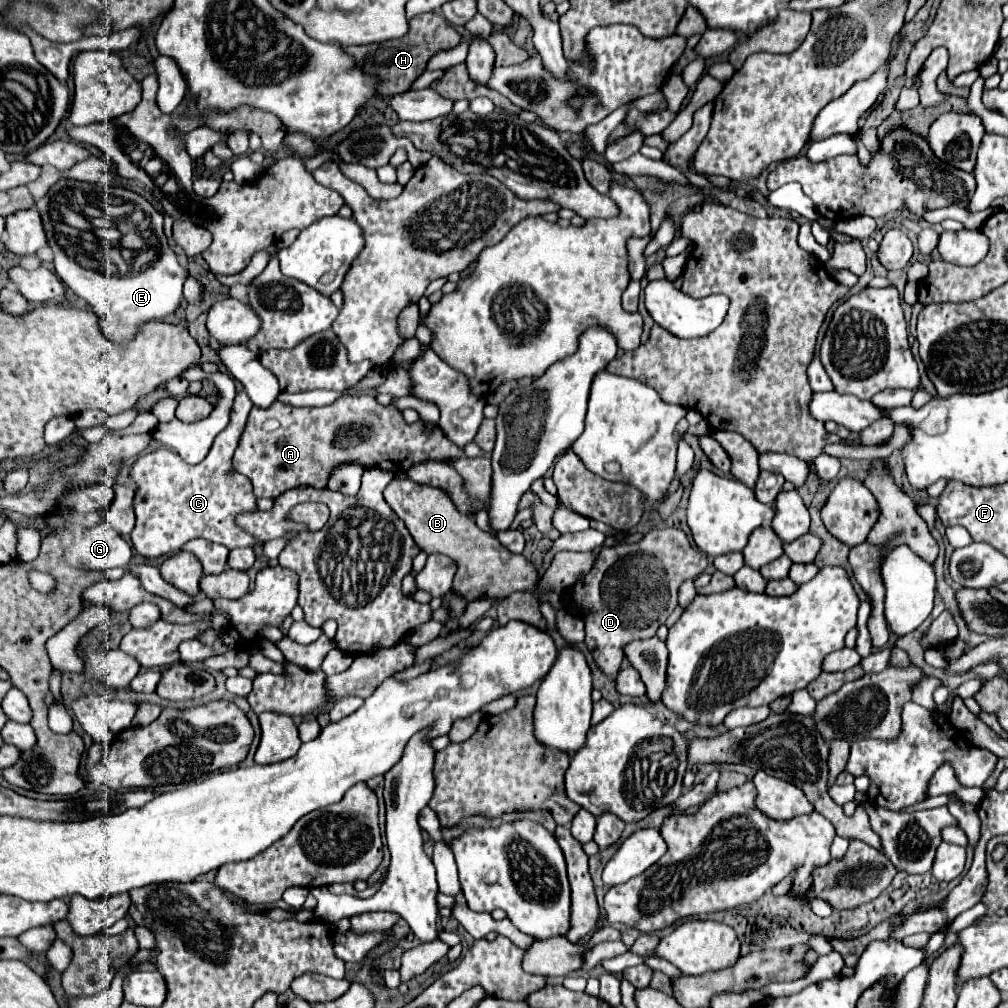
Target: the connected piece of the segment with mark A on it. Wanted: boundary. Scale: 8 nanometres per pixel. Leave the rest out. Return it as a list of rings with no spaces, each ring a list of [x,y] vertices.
[[[355,394],[355,396],[341,396],[333,404],[323,408],[295,408],[283,402],[273,402],[269,408],[253,406],[247,418],[247,426],[241,434],[239,446],[233,456],[233,468],[245,474],[253,484],[253,494],[257,498],[277,498],[283,492],[297,488],[297,486],[311,486],[311,488],[327,488],[327,480],[331,472],[339,464],[357,462],[363,468],[381,468],[391,472],[405,472],[415,464],[435,460],[447,462],[457,460],[463,456],[463,450],[453,444],[437,424],[417,420],[415,424],[405,424],[401,410],[393,404],[383,406],[377,402],[373,394]]]

